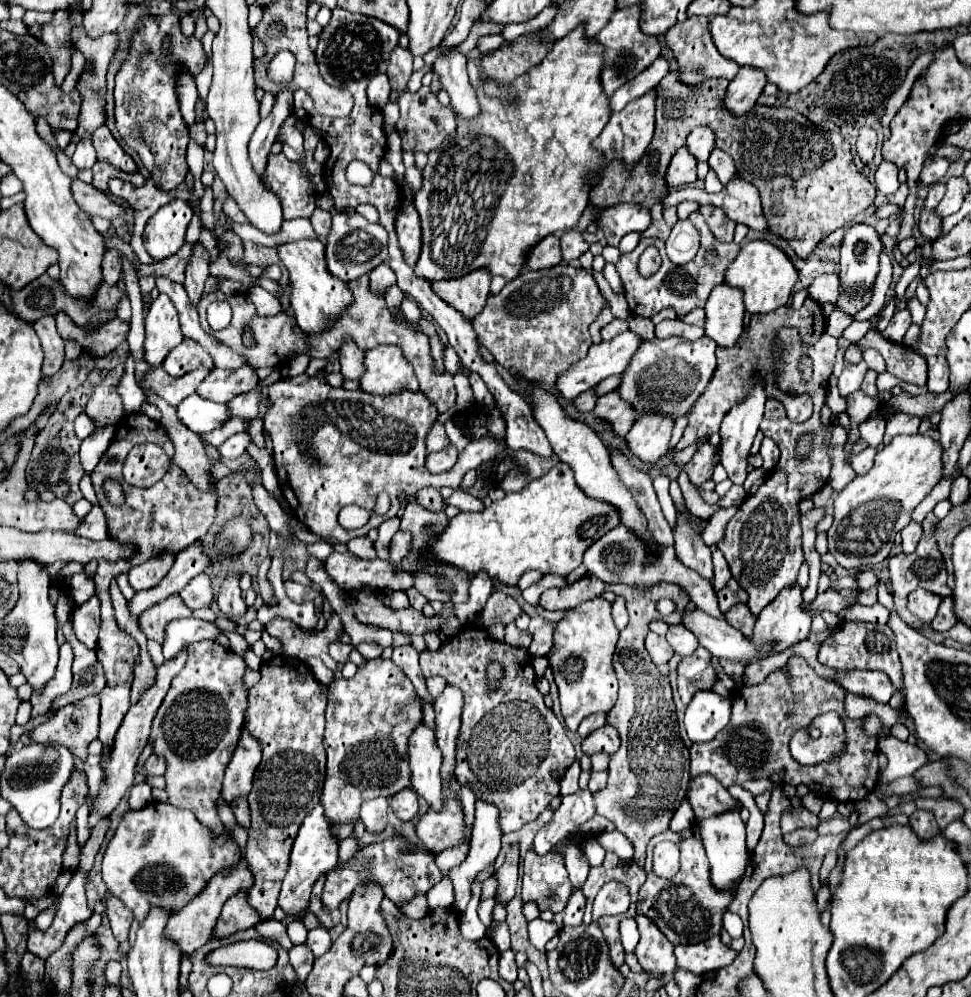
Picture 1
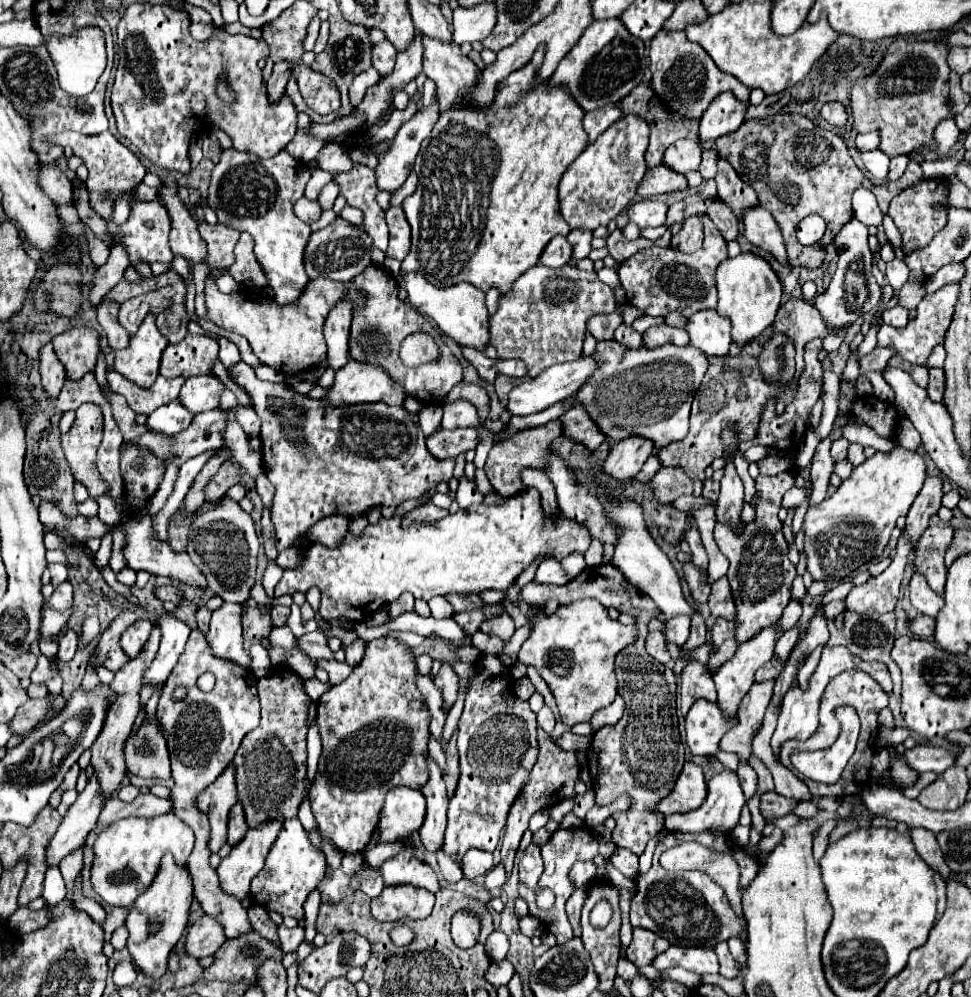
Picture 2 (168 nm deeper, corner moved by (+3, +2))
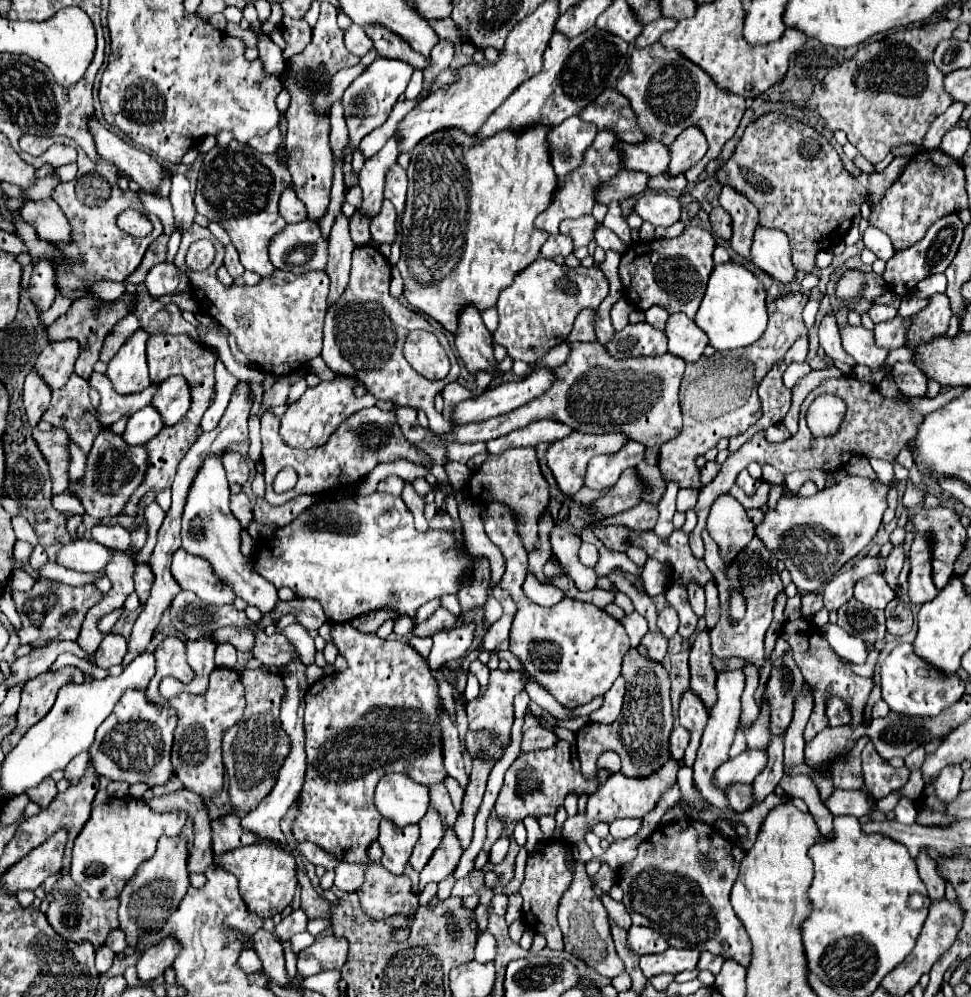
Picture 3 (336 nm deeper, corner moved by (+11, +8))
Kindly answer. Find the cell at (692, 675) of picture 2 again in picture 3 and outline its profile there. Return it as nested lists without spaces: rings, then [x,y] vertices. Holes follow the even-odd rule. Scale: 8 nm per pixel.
[[[686,690],[680,700],[680,724],[686,726],[688,730],[692,730],[692,742],[688,744],[688,750],[684,756],[686,766],[694,764],[696,746],[700,742],[700,730],[704,730],[706,720],[708,720],[708,710],[706,710],[704,702],[700,700],[698,694],[694,694],[692,690]]]

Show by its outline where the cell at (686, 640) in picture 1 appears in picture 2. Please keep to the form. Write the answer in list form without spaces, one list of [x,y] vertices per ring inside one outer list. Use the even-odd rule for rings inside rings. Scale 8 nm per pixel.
[[[676,616],[666,622],[666,628],[668,628],[668,640],[676,646],[684,646],[690,634],[690,616]]]

